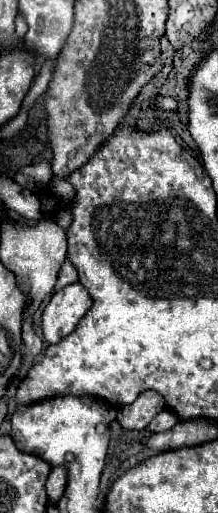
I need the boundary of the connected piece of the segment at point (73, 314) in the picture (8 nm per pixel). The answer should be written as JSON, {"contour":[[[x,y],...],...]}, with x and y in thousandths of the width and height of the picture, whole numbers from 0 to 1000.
{"contour":[[[326,552],[298,563],[271,563],[197,606],[197,657],[225,669],[271,669],[335,649],[362,622],[408,606],[417,587],[417,575],[372,552]]]}

